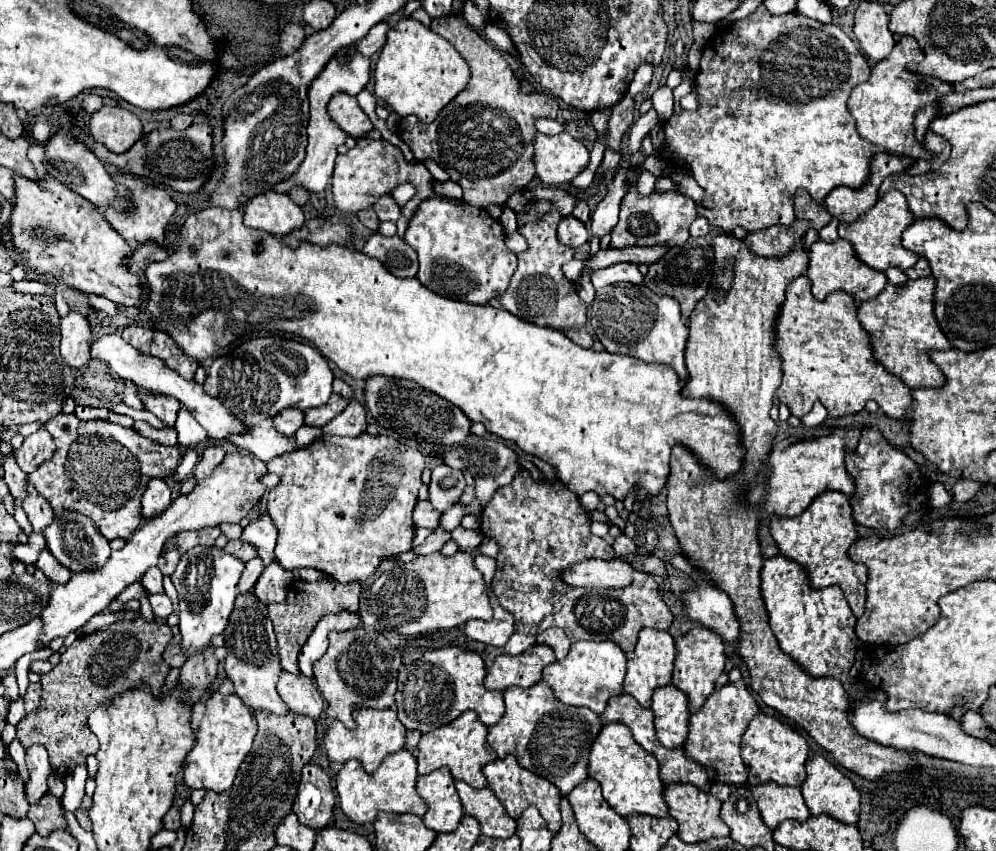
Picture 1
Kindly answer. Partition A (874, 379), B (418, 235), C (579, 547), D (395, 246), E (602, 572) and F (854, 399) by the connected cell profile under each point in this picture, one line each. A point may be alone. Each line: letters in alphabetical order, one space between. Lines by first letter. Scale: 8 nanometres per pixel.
A F
B
C
D
E

